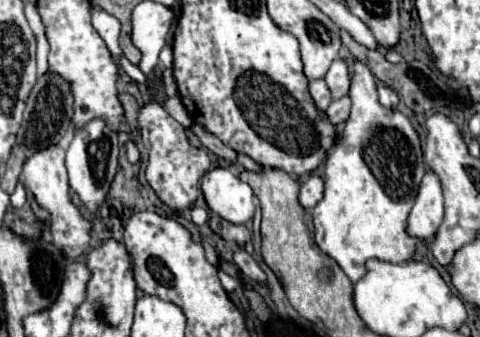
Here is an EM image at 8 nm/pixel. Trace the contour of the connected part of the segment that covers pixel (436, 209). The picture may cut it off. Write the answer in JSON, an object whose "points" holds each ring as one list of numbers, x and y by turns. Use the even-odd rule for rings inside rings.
{"points":[[427,170,417,194,417,202,409,214,409,234,421,240,431,238,443,222,443,192,441,180,433,170]]}

